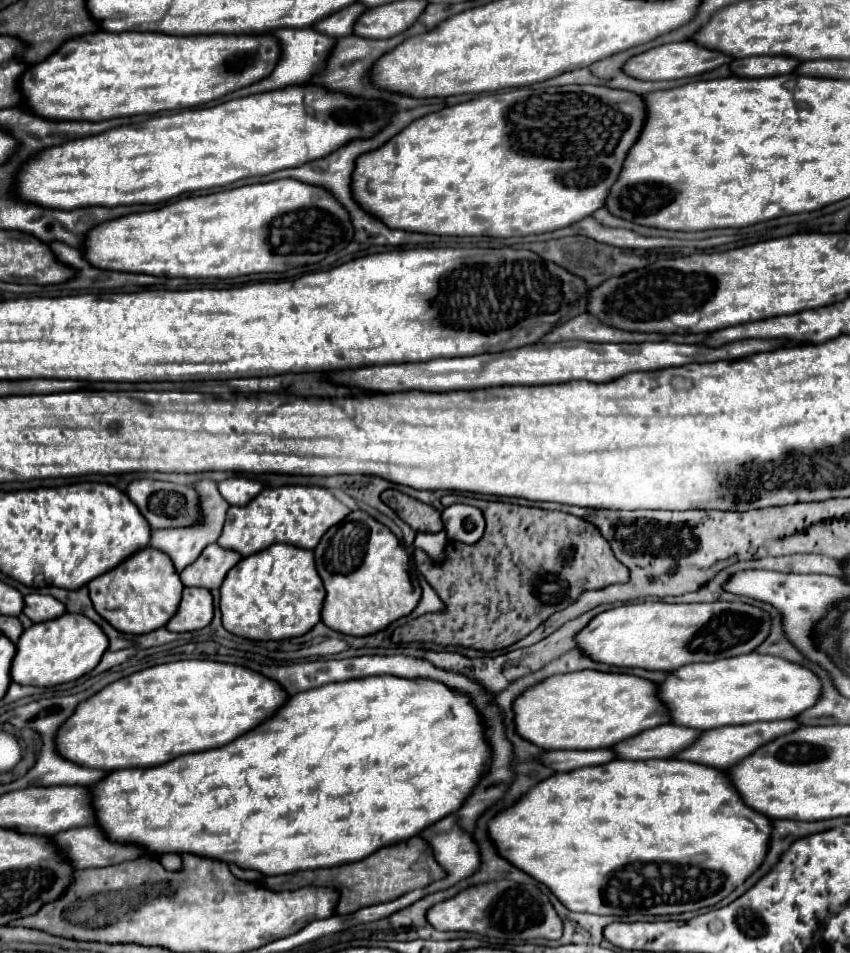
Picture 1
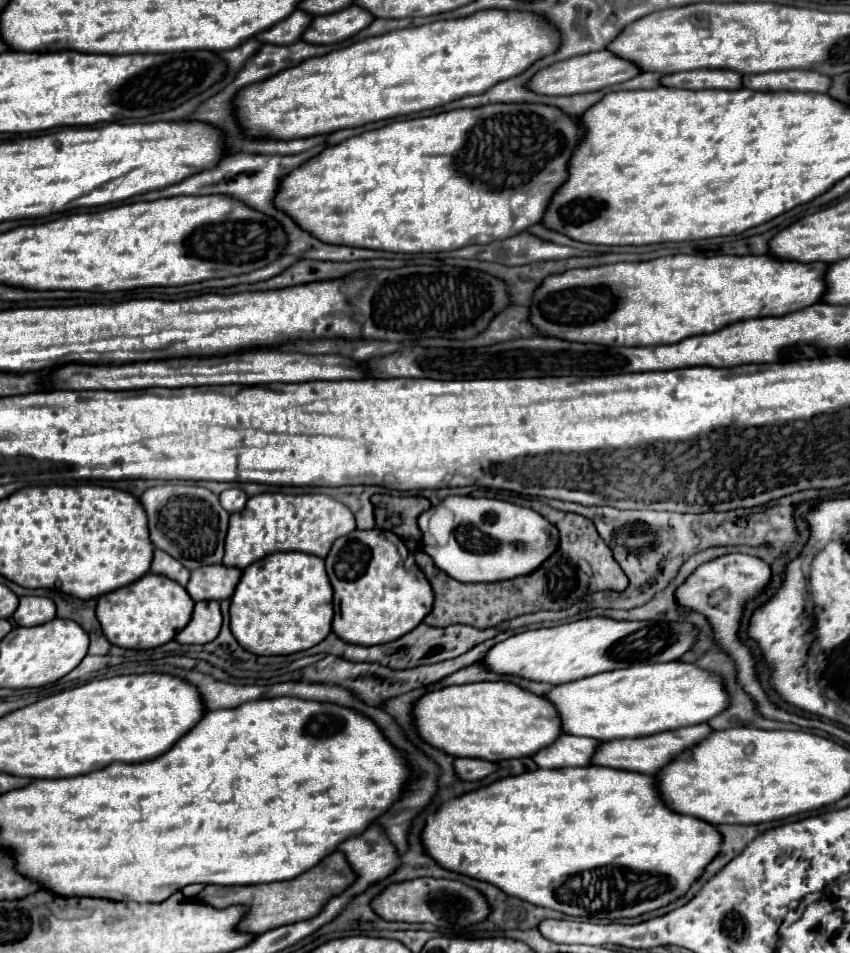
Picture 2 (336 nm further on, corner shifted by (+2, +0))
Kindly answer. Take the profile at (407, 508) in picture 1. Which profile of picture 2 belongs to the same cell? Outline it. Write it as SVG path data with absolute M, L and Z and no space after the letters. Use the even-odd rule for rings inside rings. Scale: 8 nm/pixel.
M374 495L372 505L378 529L388 529L406 541L420 543L422 535L416 519L422 511L430 509L430 501L426 497Z

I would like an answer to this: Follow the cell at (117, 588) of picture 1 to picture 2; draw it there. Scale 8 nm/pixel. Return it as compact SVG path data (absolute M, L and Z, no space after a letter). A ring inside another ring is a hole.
M148 573L124 589L102 595L96 605L96 619L112 645L124 649L154 649L172 641L176 633L188 625L192 609L194 601L184 587L172 583L172 579L164 579L162 575Z

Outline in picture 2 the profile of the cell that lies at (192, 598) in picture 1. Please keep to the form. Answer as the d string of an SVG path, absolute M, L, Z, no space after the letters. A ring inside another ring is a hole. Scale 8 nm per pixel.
M200 601L194 607L190 623L176 635L176 641L182 645L206 645L214 641L222 627L222 613L216 601Z

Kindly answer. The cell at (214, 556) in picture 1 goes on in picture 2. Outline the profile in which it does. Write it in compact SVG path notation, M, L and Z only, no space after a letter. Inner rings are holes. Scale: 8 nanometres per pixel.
M200 567L200 571L192 571L186 591L192 597L192 601L224 601L232 597L234 587L240 581L240 575L242 571L236 567Z

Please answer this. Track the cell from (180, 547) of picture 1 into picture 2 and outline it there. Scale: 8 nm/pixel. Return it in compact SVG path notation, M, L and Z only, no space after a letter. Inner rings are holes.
M156 549L154 551L154 561L152 561L152 569L150 573L156 573L156 575L164 575L176 583L180 583L182 587L188 583L188 577L190 577L190 571L180 567L180 563L176 563L176 559L172 559L168 553Z

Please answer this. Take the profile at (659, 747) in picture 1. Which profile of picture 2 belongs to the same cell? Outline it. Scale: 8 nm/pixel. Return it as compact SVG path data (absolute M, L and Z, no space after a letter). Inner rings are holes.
M560 735L556 743L538 751L532 759L538 767L566 767L566 765L588 765L590 757L596 749L598 741L588 737L574 737L574 735Z

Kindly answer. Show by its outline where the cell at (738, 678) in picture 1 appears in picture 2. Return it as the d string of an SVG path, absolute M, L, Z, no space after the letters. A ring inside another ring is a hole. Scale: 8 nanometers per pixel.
M680 661L636 665L598 673L592 677L582 677L564 685L556 685L548 693L544 693L544 699L552 701L554 709L560 713L564 733L598 741L620 737L646 737L660 731L698 725L712 719L712 715L718 715L728 705L728 693L724 691L724 685L720 683L720 679L716 679L716 675L710 675L708 671L700 671L700 667L696 665Z

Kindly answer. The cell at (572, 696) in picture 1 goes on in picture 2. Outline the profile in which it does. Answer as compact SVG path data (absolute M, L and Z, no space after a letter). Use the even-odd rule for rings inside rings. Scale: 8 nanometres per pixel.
M504 681L452 685L424 693L412 707L418 735L452 757L486 759L492 763L532 757L562 735L560 717L552 703Z

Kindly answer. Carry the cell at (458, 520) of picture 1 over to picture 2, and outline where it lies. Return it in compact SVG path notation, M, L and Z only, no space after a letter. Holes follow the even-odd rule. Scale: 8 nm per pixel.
M460 495L446 497L442 505L454 513L452 539L444 547L438 547L428 531L428 513L422 513L418 517L418 527L422 531L420 549L432 557L438 569L460 583L496 583L530 575L558 549L560 533L556 525L528 507L518 507L500 499Z

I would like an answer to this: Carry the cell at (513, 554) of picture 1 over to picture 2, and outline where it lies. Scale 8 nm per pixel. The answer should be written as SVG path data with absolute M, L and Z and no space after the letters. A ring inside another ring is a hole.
M514 497L512 501L538 511L560 529L558 551L550 559L546 559L542 567L538 567L534 573L526 577L516 577L512 581L498 581L498 583L468 583L468 585L450 579L444 571L440 571L432 563L432 559L426 553L416 551L414 553L416 563L424 571L436 595L434 609L426 617L426 625L448 627L448 625L462 623L462 625L472 625L476 629L486 629L486 627L496 627L502 621L520 617L524 613L568 609L582 597L596 591L606 591L606 589L624 591L628 587L628 577L612 557L612 551L608 549L608 545L600 539L590 519L576 513L556 511L538 499L524 501L524 497Z

